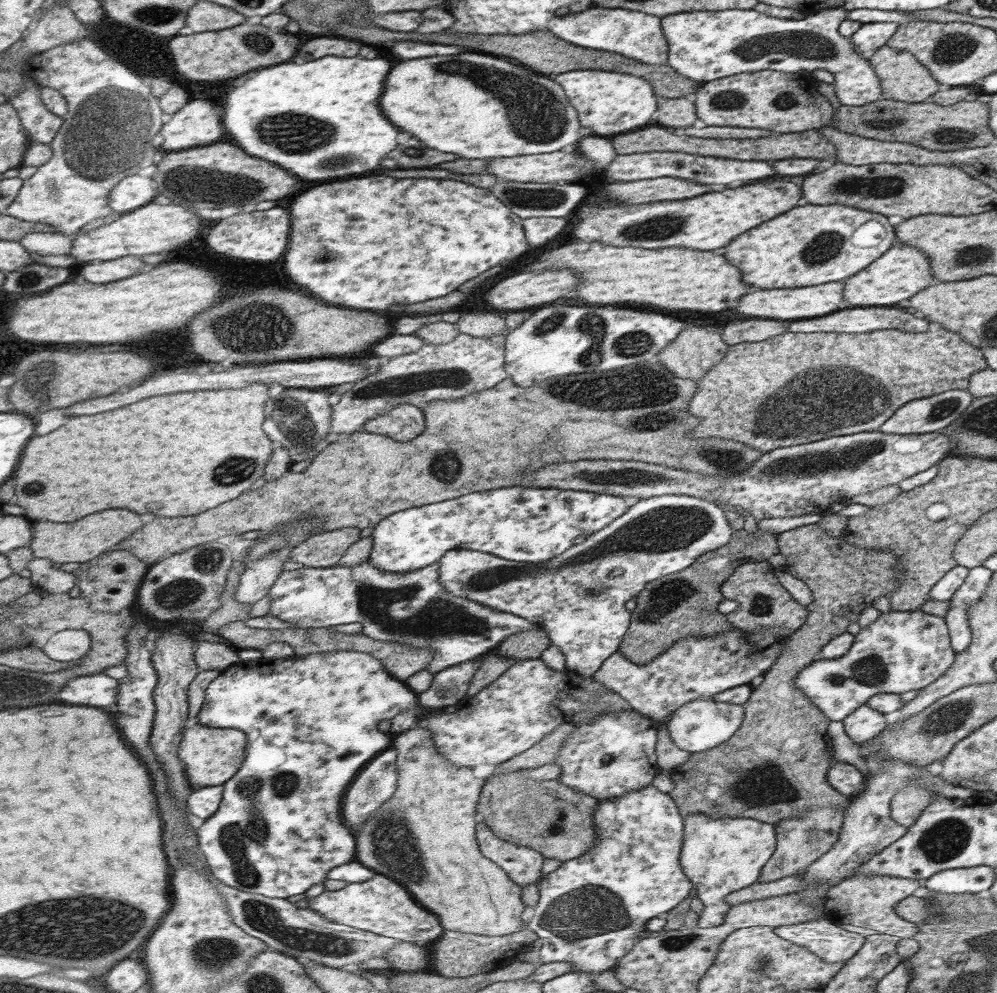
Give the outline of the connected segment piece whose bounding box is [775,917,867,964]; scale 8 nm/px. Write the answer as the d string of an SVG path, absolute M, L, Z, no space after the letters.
M826 917L814 922L779 926L775 933L832 964L852 960L867 940L861 934L842 929Z

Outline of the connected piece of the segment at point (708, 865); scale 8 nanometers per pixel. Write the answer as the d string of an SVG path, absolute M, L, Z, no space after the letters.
M708 814L685 816L688 818L688 830L678 861L688 879L695 883L698 899L704 905L697 926L720 926L729 909L726 899L737 890L755 884L761 876L762 867L772 857L776 849L775 825L753 818L711 818Z

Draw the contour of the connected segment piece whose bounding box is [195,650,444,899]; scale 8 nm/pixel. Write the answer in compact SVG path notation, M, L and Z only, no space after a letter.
M340 650L339 653L308 654L308 658L288 658L288 662L284 662L284 658L280 658L280 662L272 662L270 658L265 657L261 660L239 661L223 671L217 680L212 682L207 691L207 704L195 721L214 728L244 730L251 740L247 749L247 761L244 762L243 768L224 785L226 790L220 810L198 829L201 851L213 869L213 874L234 888L262 894L269 898L288 899L292 896L305 894L314 884L325 882L332 869L351 863L352 858L356 856L356 844L354 844L352 828L348 826L347 820L344 818L344 800L347 791L352 786L352 778L358 774L358 770L362 766L368 765L378 752L392 748L390 744L393 744L393 738L378 730L378 722L400 716L400 714L392 714L392 712L406 713L410 710L418 715L418 720L422 723L432 713L444 710L444 707L432 709L420 705L419 700L416 700L416 694L404 686L404 681L394 680L386 670L382 670L382 664L378 659L363 652Z

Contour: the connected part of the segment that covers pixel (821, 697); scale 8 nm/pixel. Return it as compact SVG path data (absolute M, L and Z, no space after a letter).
M893 610L882 612L873 624L862 628L850 650L841 658L818 658L799 673L795 684L836 722L843 721L878 694L901 695L932 685L954 663L954 650L943 617L918 610Z

